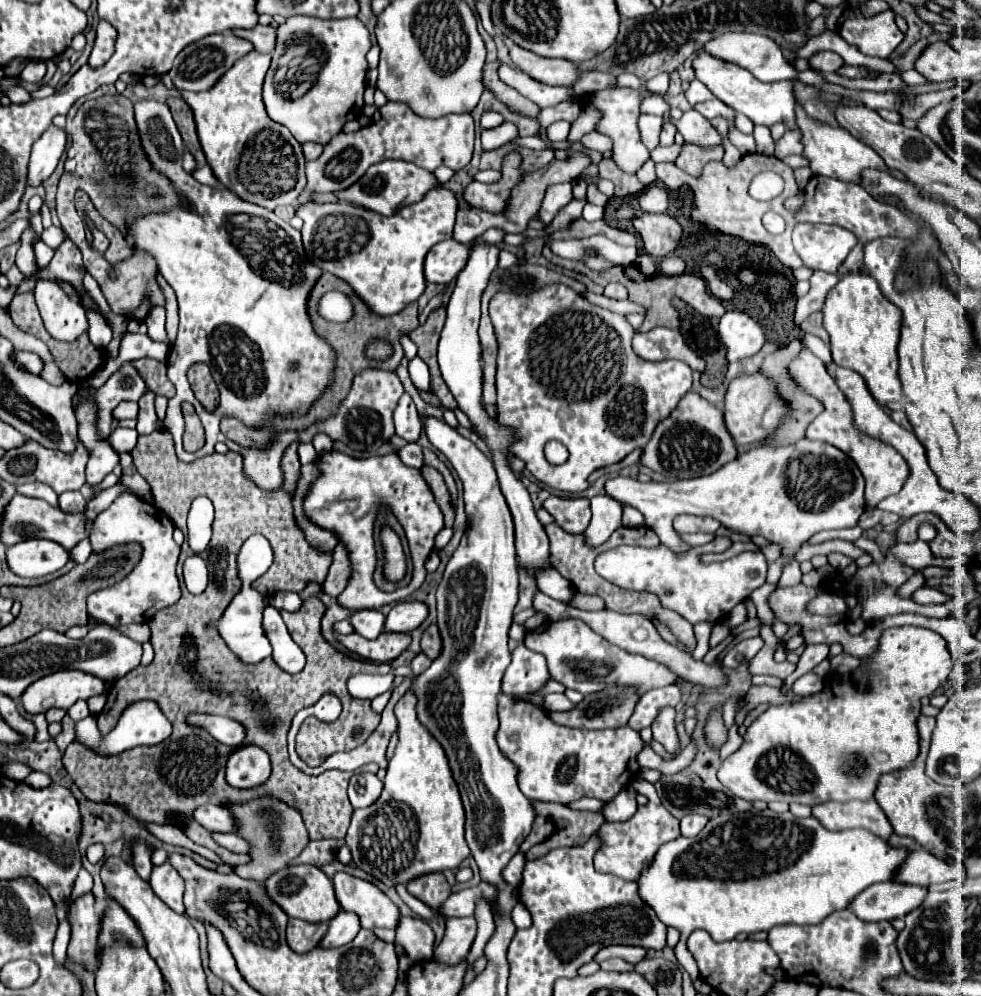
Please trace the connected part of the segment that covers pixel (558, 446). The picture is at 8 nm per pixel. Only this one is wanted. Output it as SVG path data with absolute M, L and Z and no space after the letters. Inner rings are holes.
M551 440L551 442L547 442L547 444L545 444L545 458L547 458L547 462L549 462L549 464L557 466L557 464L567 462L569 452L567 452L567 448L565 448L561 442Z

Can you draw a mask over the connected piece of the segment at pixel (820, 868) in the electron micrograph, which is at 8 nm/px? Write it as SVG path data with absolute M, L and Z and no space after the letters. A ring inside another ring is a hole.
M773 810L763 812L729 812L711 818L707 826L693 838L679 836L657 850L649 868L637 878L641 900L651 906L657 918L681 930L681 938L674 948L679 964L692 980L699 978L697 964L688 949L684 949L687 936L701 928L711 934L715 942L733 940L737 934L755 934L771 930L777 924L819 924L831 912L843 910L851 900L861 894L867 886L893 880L893 870L901 866L909 854L907 848L893 848L887 840L877 838L873 832L855 830L827 830L817 818L797 818L791 812L777 814Z

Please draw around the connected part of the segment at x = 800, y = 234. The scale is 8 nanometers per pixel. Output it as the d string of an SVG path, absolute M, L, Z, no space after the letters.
M797 224L793 230L793 246L803 264L813 270L835 274L855 244L855 234L841 226Z

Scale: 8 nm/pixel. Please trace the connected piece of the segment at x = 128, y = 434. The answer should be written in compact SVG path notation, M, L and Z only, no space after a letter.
M115 428L115 432L111 434L109 442L111 446L121 454L121 452L131 452L133 446L137 444L137 430L135 428Z

